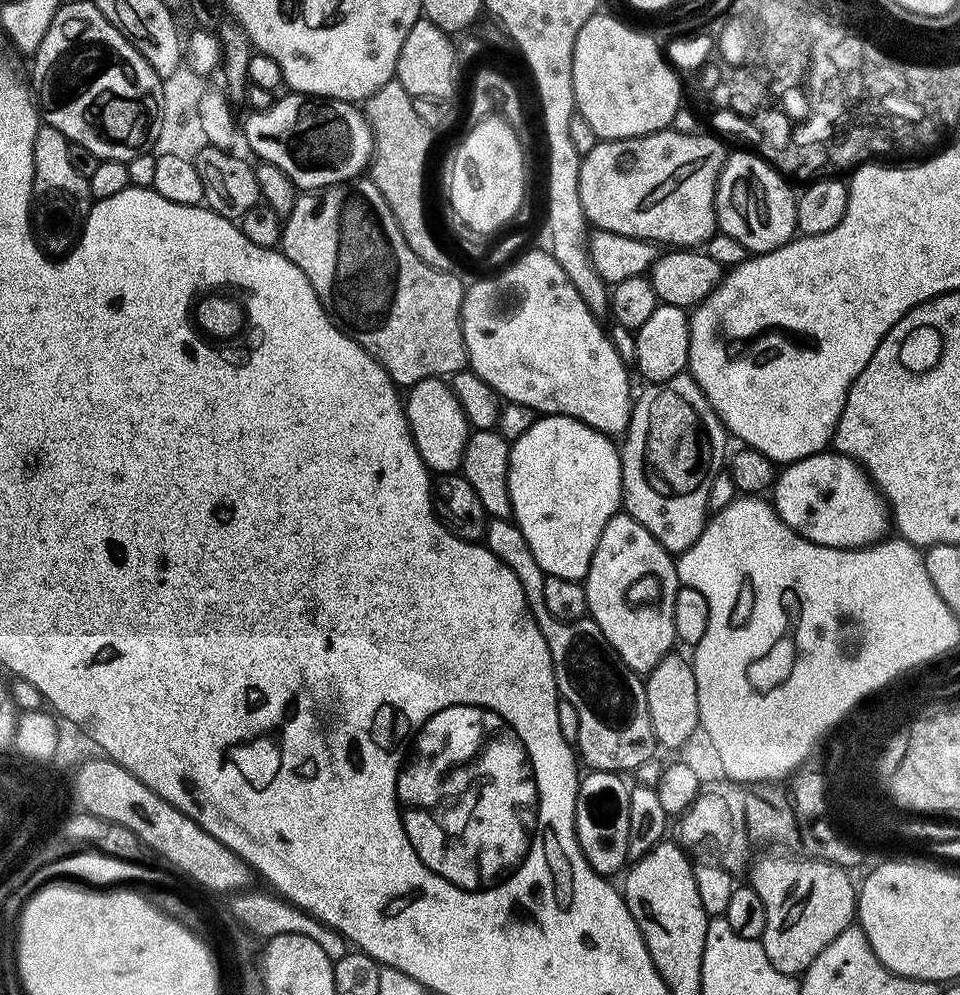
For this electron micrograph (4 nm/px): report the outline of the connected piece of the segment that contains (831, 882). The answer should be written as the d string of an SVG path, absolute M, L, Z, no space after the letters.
M766 854L750 864L748 880L750 887L756 891L758 898L762 898L762 906L766 906L766 930L762 943L766 950L766 958L774 962L774 970L787 976L799 977L803 974L810 962L842 934L842 930L853 927L858 916L858 888L850 877L849 869L840 868L828 861L811 859L807 855L796 854Z

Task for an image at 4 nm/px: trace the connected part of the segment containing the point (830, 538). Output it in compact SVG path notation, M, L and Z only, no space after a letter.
M835 450L783 465L770 489L770 500L790 530L827 548L867 548L881 543L890 532L886 497L855 460Z

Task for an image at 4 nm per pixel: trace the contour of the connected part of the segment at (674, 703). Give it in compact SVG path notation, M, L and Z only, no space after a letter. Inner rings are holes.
M677 654L663 656L647 673L644 680L646 702L650 710L652 733L656 736L659 747L679 750L685 742L700 727L700 711L698 710L698 686L694 678L694 670L687 659Z

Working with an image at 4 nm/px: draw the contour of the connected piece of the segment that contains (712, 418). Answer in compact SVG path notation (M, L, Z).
M687 371L679 372L661 384L648 384L645 392L635 397L632 406L632 421L623 437L620 453L622 470L622 508L627 515L646 526L664 549L673 554L686 551L704 532L704 526L710 519L708 499L714 478L726 464L729 451L729 433L716 416L716 411L708 404L708 399L698 382Z

